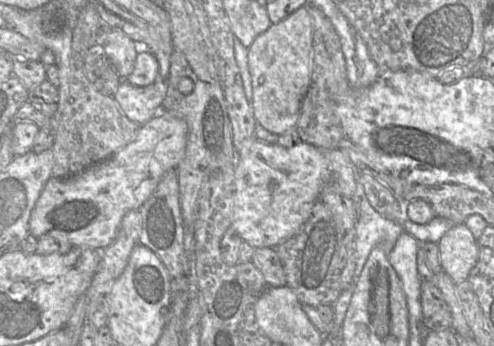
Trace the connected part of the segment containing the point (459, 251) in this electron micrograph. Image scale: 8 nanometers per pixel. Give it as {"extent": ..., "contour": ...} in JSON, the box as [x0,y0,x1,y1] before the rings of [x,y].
{"extent":[438,223,478,284],"contour":[[[464,223],[455,224],[438,241],[442,270],[457,284],[467,280],[478,260],[477,239]]]}

